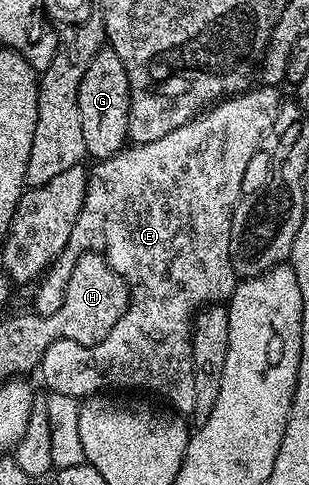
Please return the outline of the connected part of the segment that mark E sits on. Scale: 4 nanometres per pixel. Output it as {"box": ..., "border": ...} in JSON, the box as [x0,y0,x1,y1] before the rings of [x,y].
{"box":[31,87,283,415],"border":[[[250,87],[243,93],[230,95],[198,113],[183,127],[171,131],[171,135],[163,135],[163,139],[155,139],[155,143],[126,147],[113,157],[102,157],[94,164],[97,165],[94,169],[90,168],[88,170],[87,191],[83,199],[83,207],[75,219],[75,227],[71,227],[71,239],[67,239],[67,247],[63,247],[61,254],[54,259],[52,265],[45,270],[40,278],[31,309],[32,312],[40,313],[42,317],[59,311],[59,303],[65,294],[67,279],[71,279],[71,271],[75,271],[75,263],[83,253],[90,251],[102,253],[109,266],[127,283],[129,306],[127,311],[123,311],[119,323],[115,323],[115,327],[111,327],[111,335],[107,335],[107,339],[101,341],[98,345],[77,345],[74,341],[56,341],[51,343],[51,347],[47,347],[39,366],[39,374],[41,373],[42,379],[45,380],[46,390],[49,393],[84,399],[108,390],[105,389],[108,385],[114,385],[117,389],[146,389],[149,393],[158,393],[159,396],[166,397],[170,401],[168,404],[176,412],[182,415],[192,414],[195,407],[195,371],[191,367],[191,339],[189,337],[193,334],[193,318],[197,316],[197,310],[206,305],[228,302],[237,286],[239,278],[231,267],[231,255],[229,254],[233,208],[241,197],[243,175],[247,171],[247,163],[251,163],[255,151],[261,145],[261,140],[265,138],[265,133],[271,131],[271,123],[275,123],[275,115],[280,111],[283,104],[283,98],[277,92],[278,90],[273,87]]]}

